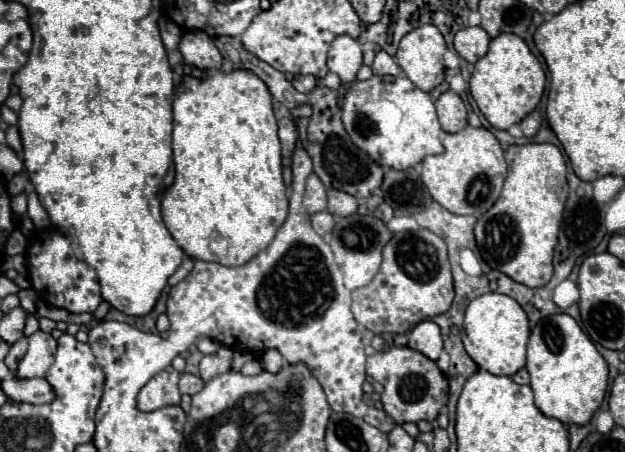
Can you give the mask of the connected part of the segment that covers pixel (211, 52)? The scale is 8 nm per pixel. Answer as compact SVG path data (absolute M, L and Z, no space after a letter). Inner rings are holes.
M203 30L185 32L179 42L179 50L183 54L183 60L191 66L197 66L201 70L221 68L223 56L219 54L213 38L209 34L203 34Z

